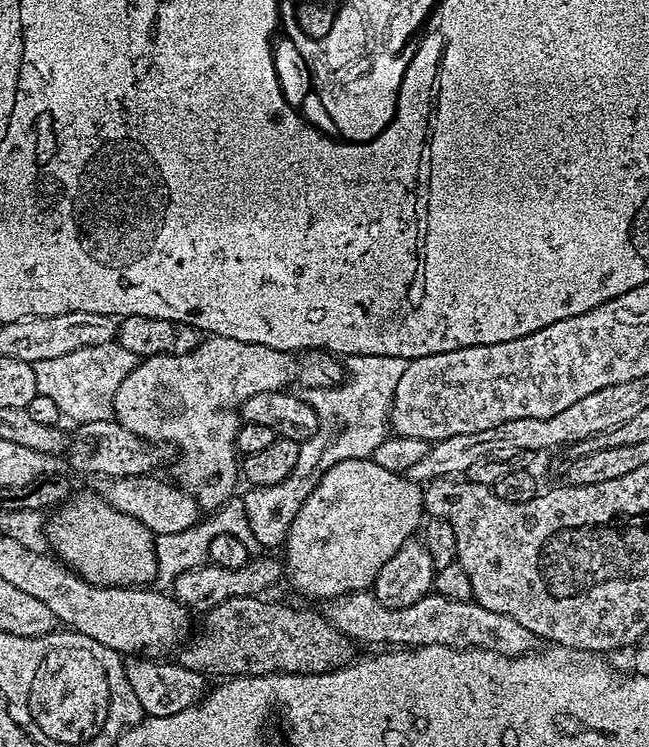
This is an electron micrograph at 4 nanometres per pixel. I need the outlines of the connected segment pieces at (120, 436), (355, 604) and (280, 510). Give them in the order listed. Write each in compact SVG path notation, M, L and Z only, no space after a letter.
M115 418L81 424L75 429L70 440L72 464L80 472L89 472L92 476L147 476L157 471L163 460L171 461L173 449L166 444L154 444L152 441L126 430Z
M365 590L327 601L326 608L328 621L357 645L380 644L376 646L411 650L433 644L451 648L481 648L503 656L527 656L533 651L532 643L538 640L533 632L526 630L514 618L506 614L494 614L494 610L486 610L486 606L473 599L455 600L429 594L418 598L414 606L391 608L382 606L375 591Z
M374 356L357 359L355 364L356 373L353 376L351 373L335 388L314 388L307 393L306 399L314 406L320 425L314 438L301 443L298 466L294 466L292 475L269 488L247 489L248 493L242 501L244 522L245 525L248 524L253 536L251 539L268 547L265 549L281 547L287 540L289 528L297 517L298 510L302 508L302 502L306 502L325 469L348 457L367 457L374 445L385 440L386 428L384 431L380 423L389 419L394 390L398 390L398 378L406 374L408 361L389 356Z

